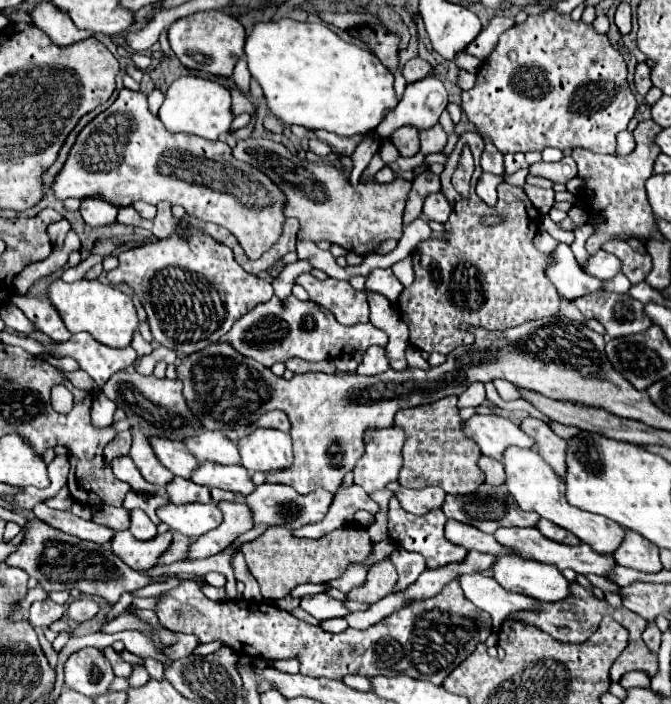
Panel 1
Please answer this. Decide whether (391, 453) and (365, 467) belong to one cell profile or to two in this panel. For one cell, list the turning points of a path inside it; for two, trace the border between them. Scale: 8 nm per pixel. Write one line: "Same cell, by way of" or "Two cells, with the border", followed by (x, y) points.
Same cell, by way of (381, 466)

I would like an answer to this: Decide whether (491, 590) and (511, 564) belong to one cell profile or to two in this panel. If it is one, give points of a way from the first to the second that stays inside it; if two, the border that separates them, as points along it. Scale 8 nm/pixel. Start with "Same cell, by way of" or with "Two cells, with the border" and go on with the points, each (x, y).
Two cells, with the border (492, 576), (503, 589), (526, 595), (538, 600), (539, 603)

